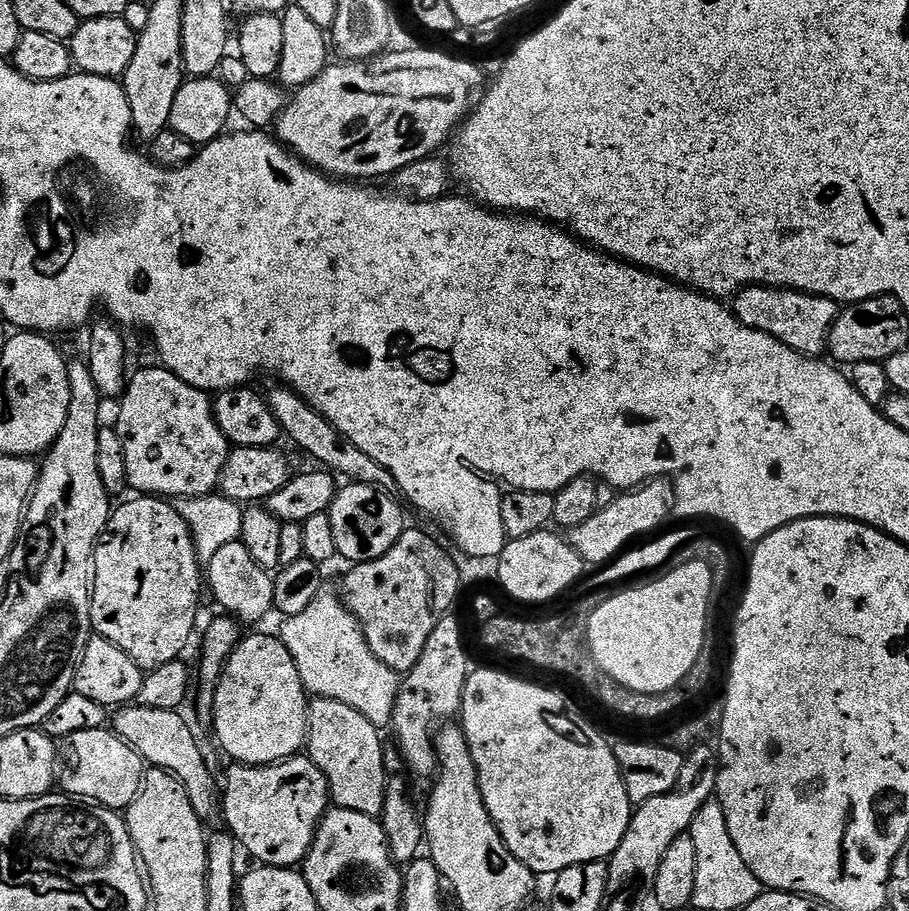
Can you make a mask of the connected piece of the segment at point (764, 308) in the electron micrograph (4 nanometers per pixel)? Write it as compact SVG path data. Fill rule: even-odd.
M763 284L740 289L730 307L746 326L778 338L778 342L801 352L803 356L814 357L819 357L827 349L828 331L832 329L838 311L836 301L825 296L811 296L793 288L770 288Z

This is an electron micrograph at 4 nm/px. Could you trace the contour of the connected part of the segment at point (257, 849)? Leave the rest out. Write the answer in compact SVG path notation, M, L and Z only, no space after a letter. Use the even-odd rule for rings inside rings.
M297 754L289 760L281 760L278 764L253 766L251 764L236 764L228 772L228 781L222 784L222 816L227 831L236 838L236 843L253 856L255 863L269 868L296 868L308 855L312 848L312 840L316 836L316 827L320 825L325 812L329 811L330 797L328 783L309 760L307 755Z

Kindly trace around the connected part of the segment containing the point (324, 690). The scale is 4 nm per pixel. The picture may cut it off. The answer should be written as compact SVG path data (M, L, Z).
M321 590L314 602L310 602L310 606L306 606L306 610L302 610L300 614L294 614L287 617L283 621L284 625L278 629L278 635L281 642L286 646L286 650L290 650L290 654L294 658L294 666L298 666L298 674L302 678L304 688L313 697L321 696L322 698L330 698L334 702L346 702L346 706L354 706L354 710L358 710L358 714L362 714L362 718L366 718L373 724L375 728L383 729L385 726L391 725L392 715L394 714L394 702L400 693L400 682L402 679L401 673L396 672L390 666L386 666L386 662L382 662L374 654L374 650L370 650L370 646L364 637L364 631L360 629L360 624L354 618L354 614L346 607L343 600L335 591L328 592L328 590Z

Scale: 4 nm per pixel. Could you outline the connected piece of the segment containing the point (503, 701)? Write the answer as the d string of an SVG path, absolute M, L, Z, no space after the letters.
M492 668L469 671L458 713L478 770L486 810L510 854L537 877L555 877L570 866L607 861L632 821L634 806L626 794L609 737L604 737L566 697L552 688L519 680Z

